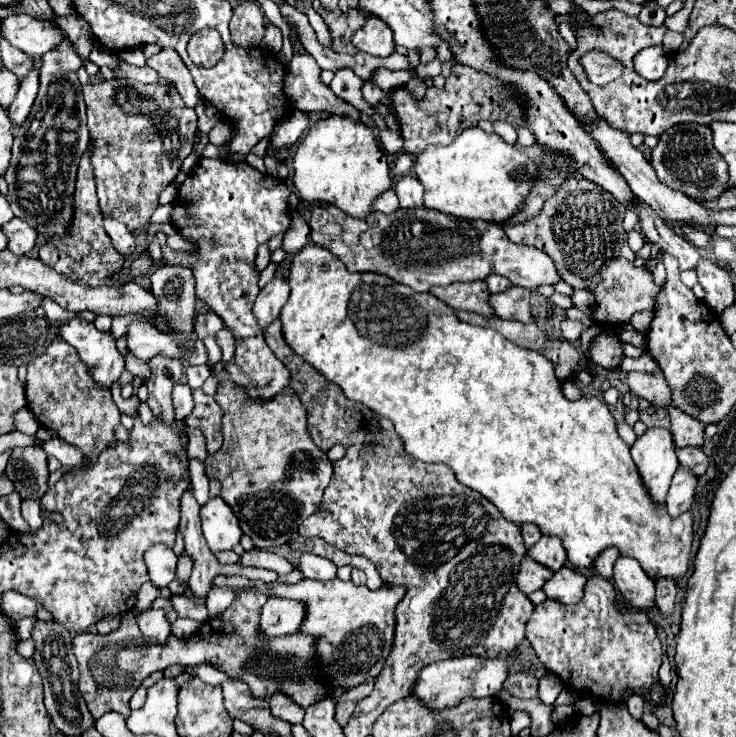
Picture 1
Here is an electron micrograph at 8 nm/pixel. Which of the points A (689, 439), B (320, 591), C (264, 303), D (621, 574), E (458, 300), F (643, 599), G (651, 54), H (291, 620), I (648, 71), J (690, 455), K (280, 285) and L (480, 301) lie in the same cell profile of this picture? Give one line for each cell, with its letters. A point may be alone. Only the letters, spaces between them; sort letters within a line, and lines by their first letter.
A
B
C K
D F
E L
G I
H
J

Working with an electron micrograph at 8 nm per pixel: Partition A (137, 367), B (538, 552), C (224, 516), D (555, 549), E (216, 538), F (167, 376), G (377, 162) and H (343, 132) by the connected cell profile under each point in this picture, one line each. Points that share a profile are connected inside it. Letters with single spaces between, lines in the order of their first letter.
A
B D
C E
F
G H

